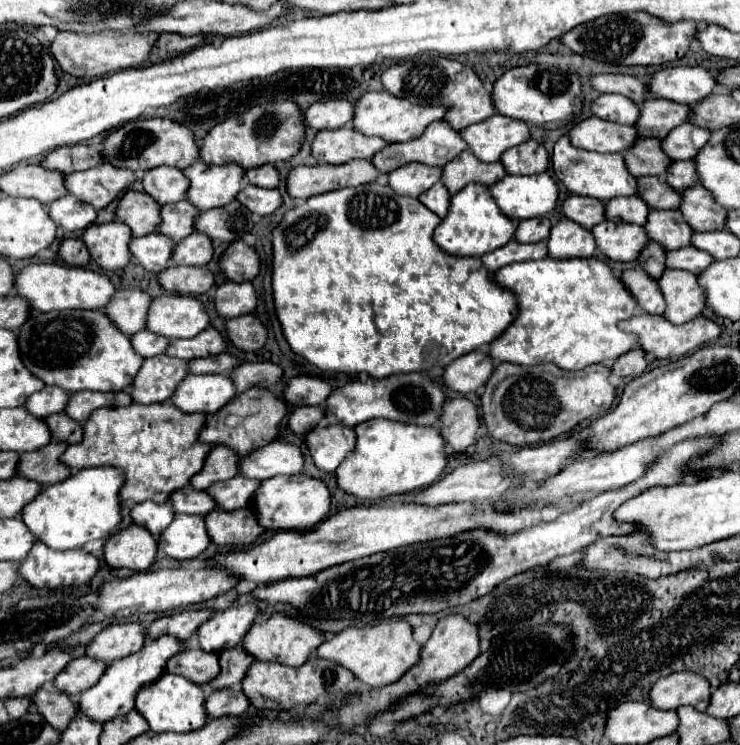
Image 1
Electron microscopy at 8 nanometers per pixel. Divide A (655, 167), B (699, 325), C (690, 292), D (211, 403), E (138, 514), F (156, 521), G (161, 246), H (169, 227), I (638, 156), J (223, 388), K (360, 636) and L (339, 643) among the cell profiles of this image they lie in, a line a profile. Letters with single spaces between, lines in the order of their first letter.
A I
B
C
D J
E F
G
H
K L

